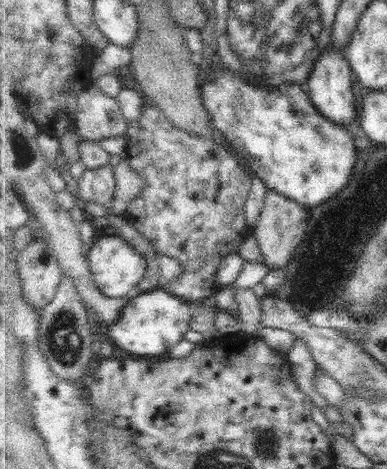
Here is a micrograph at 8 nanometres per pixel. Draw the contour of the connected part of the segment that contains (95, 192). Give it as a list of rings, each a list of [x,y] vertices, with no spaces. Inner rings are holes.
[[[108,164],[102,169],[87,168],[81,179],[79,201],[89,200],[96,204],[112,207],[117,194],[117,175],[115,166]]]

